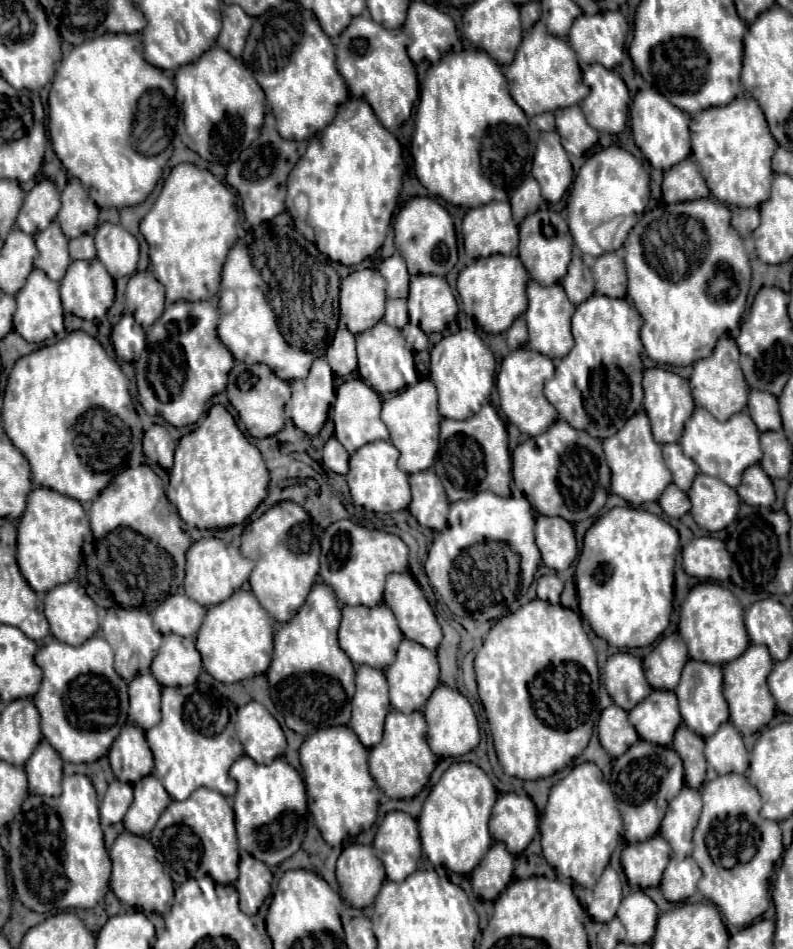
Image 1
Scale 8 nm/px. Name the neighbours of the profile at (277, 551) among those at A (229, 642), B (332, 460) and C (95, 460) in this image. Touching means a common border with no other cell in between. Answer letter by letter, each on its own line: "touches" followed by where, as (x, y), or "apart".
A: touches (261, 604)
B: apart
C: apart

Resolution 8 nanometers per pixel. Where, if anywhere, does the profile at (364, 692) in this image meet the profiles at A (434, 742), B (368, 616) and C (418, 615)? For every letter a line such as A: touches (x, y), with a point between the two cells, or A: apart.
A: apart
B: touches (370, 666)
C: apart

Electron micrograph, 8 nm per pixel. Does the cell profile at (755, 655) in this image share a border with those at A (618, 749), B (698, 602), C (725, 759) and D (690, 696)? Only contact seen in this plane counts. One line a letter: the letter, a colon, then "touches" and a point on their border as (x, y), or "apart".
A: apart
B: touches (737, 656)
C: touches (736, 728)
D: touches (722, 694)

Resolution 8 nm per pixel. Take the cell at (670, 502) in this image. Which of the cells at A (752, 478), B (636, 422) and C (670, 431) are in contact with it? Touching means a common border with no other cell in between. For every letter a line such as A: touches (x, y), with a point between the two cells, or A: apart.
A: apart
B: touches (663, 490)
C: apart

